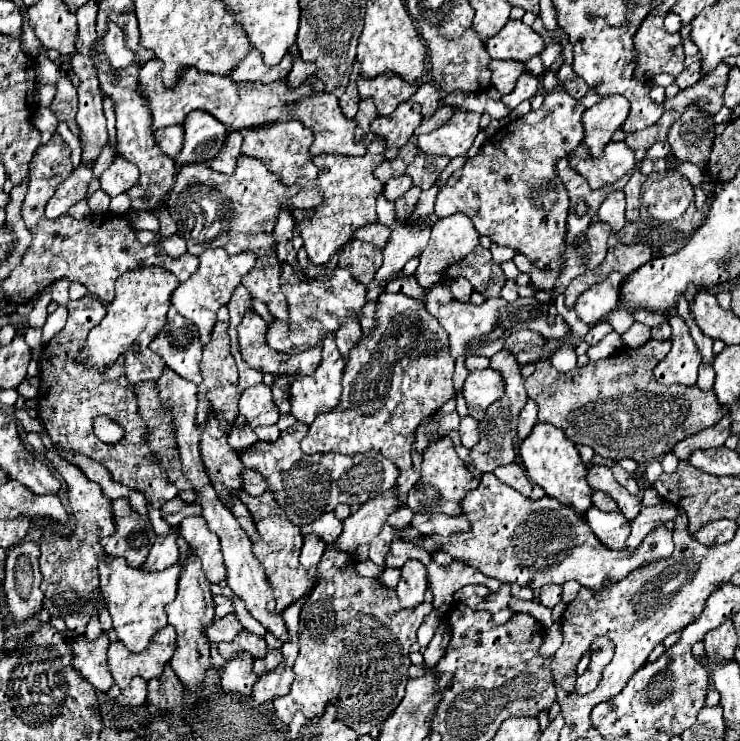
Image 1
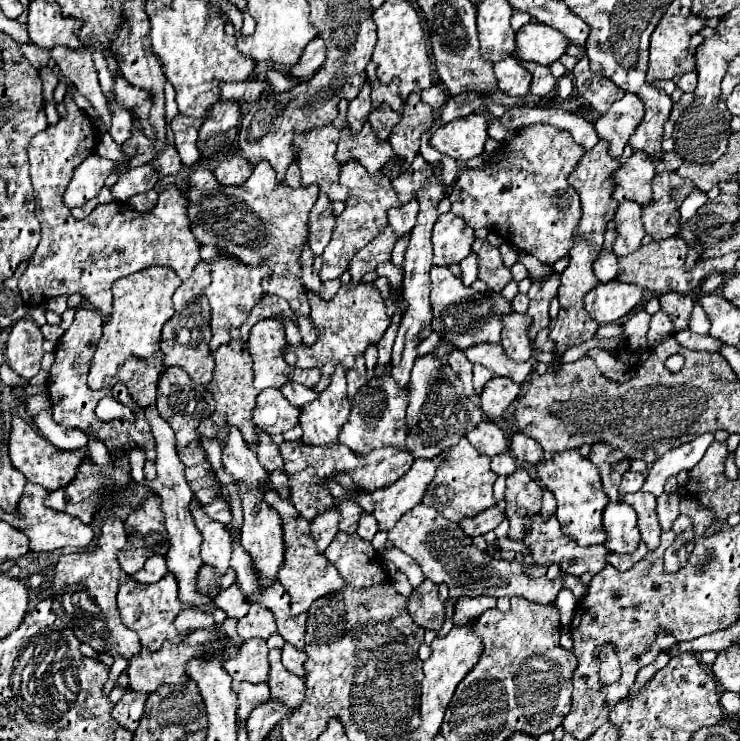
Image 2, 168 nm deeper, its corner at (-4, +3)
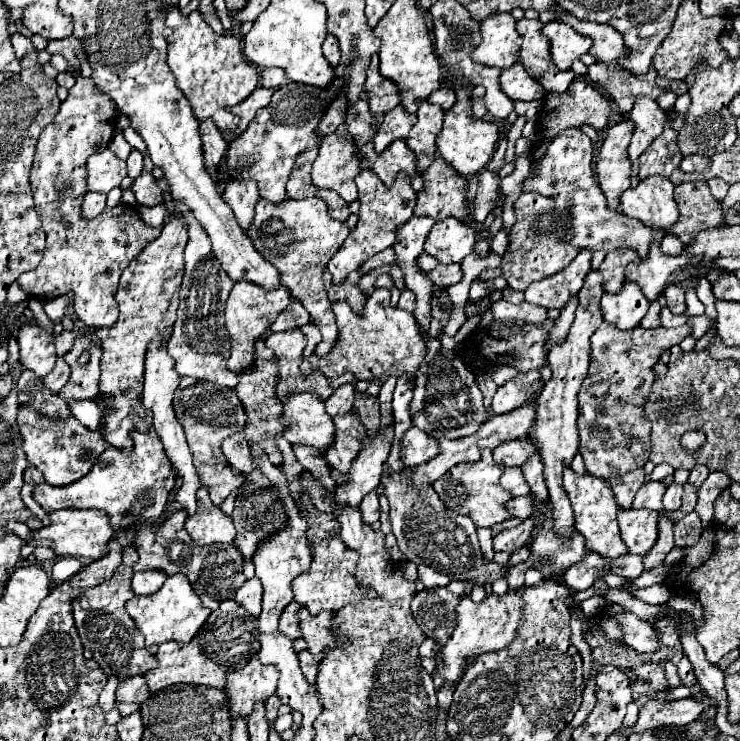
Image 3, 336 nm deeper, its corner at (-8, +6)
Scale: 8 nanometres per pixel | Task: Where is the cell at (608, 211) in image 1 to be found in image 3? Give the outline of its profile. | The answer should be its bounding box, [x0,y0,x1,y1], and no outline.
[626,242,700,302]

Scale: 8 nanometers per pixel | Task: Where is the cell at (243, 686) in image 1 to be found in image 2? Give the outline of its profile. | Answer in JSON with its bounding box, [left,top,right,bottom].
[238,683,270,723]

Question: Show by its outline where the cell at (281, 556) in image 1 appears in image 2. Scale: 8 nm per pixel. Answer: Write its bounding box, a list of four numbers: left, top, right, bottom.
[264,491,344,615]

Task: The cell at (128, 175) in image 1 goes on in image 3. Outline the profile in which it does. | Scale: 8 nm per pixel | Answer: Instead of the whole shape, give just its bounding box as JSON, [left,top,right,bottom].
[132,172,164,206]

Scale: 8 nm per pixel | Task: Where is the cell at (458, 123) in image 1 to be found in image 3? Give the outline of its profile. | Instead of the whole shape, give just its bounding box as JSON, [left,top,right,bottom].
[436,88,500,178]

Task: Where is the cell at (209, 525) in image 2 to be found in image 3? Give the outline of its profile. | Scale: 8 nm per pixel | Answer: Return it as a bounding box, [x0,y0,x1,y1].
[186,486,236,546]

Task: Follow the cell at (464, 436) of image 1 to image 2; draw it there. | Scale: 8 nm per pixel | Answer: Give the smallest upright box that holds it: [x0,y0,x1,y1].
[466,421,508,457]

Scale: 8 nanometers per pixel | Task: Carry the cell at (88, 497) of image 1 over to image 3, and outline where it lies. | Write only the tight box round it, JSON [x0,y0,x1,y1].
[72,546,158,680]

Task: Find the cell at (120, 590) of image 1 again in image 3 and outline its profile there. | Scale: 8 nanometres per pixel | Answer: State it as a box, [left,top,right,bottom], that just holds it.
[126,574,210,654]

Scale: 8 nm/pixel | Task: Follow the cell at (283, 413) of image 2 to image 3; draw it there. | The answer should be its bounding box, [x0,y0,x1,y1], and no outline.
[280,392,336,450]

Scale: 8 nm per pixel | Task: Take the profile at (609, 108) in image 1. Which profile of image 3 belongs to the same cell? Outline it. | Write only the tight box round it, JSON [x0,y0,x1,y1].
[628,96,666,162]

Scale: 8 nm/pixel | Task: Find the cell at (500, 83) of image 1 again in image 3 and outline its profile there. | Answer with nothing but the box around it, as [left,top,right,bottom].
[500,62,546,102]

